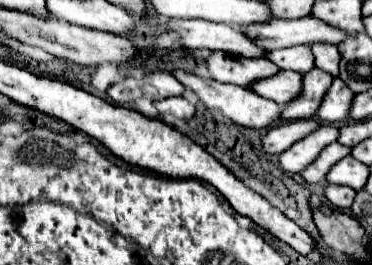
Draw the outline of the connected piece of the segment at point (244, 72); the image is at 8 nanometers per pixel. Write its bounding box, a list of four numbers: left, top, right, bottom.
[206,52,280,88]

